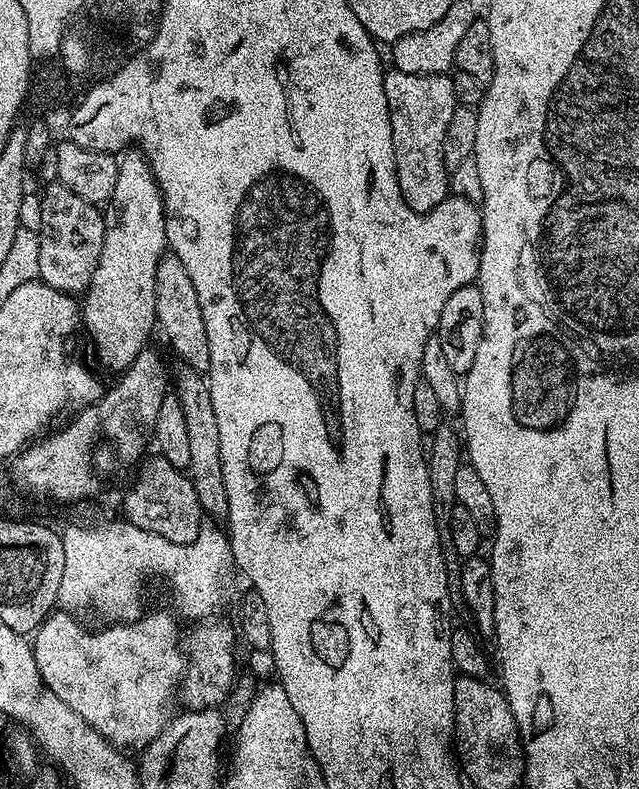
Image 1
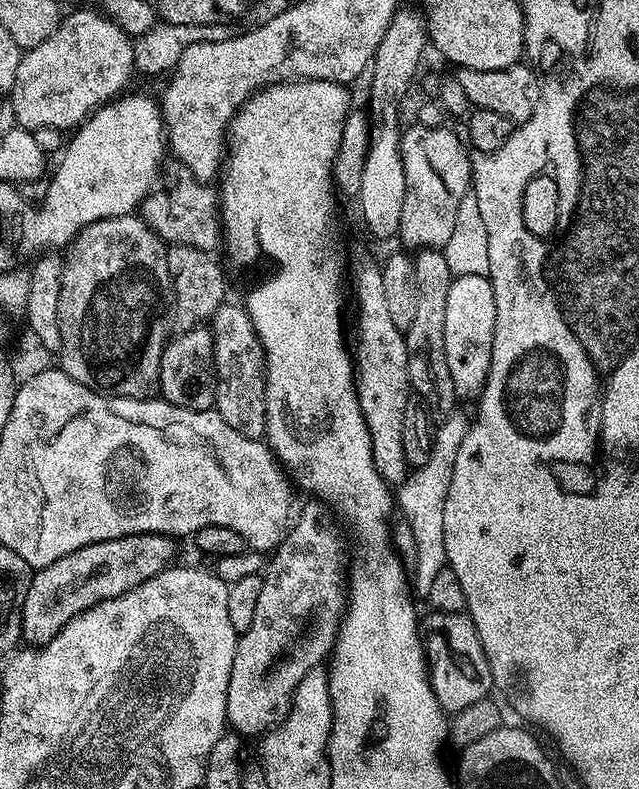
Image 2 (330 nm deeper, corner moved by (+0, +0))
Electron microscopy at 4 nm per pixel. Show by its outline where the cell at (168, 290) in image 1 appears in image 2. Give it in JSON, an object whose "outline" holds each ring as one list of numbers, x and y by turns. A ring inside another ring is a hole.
{"outline":[[231,302,220,305,210,321,214,338,214,366,216,367,216,402,214,410,226,422,234,426,238,434,258,440,264,436,266,426,266,402,264,401,264,347,256,337,254,322,247,307]]}

